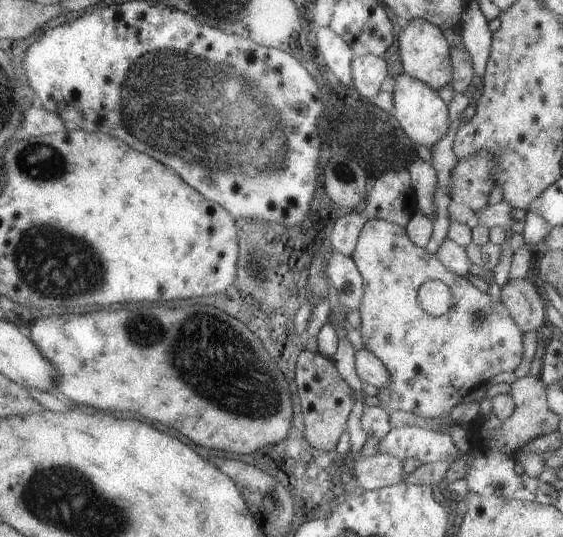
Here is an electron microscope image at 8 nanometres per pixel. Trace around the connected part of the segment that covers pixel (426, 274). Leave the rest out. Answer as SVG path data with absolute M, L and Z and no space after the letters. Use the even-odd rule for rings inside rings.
M383 219L365 220L351 258L362 278L362 299L358 305L363 347L376 356L390 375L390 385L378 389L378 405L390 413L403 411L421 418L446 417L450 410L472 389L488 382L502 371L514 371L522 359L523 332L501 301L494 301L486 291L480 291L462 276L446 269L436 254L416 247L402 226ZM428 280L438 280L449 287L453 305L446 314L432 317L420 309L416 290Z

